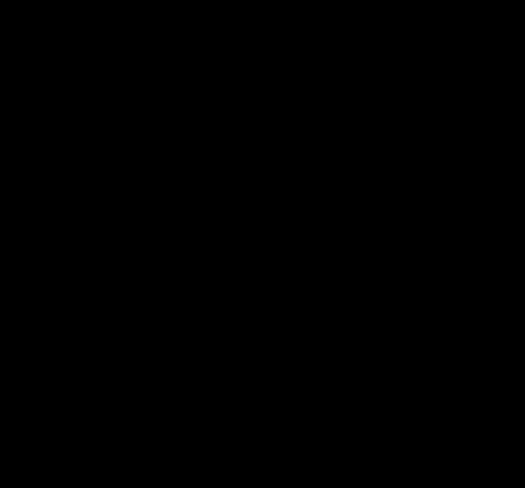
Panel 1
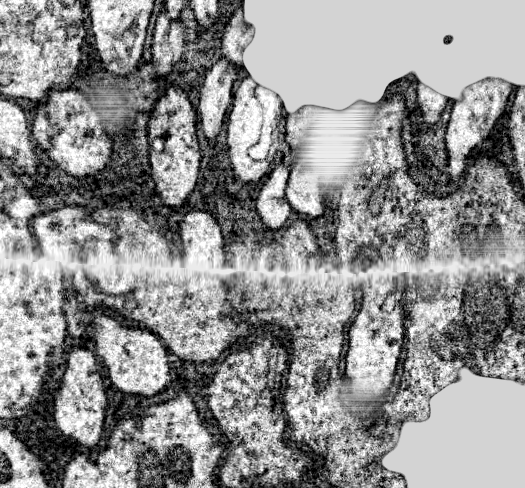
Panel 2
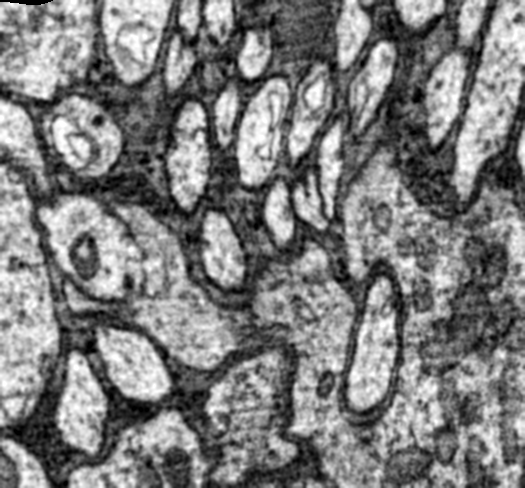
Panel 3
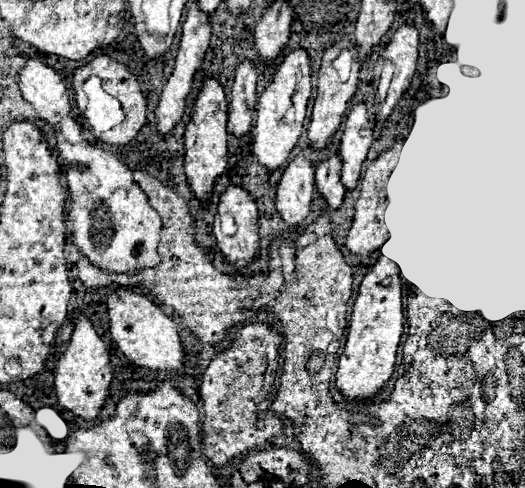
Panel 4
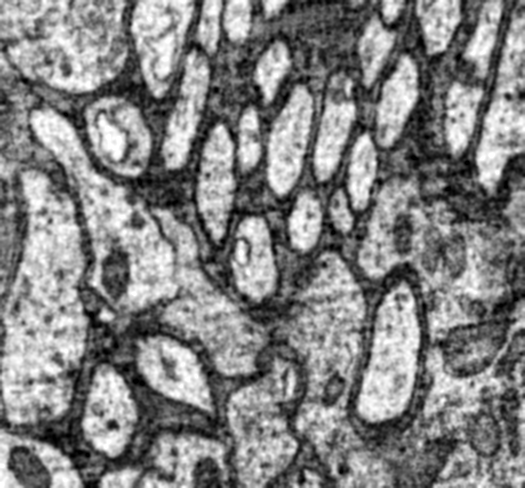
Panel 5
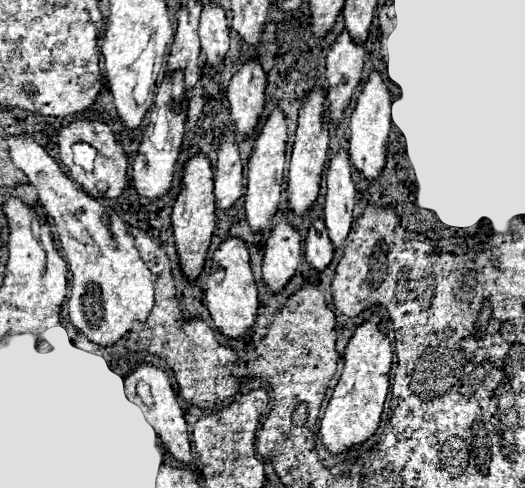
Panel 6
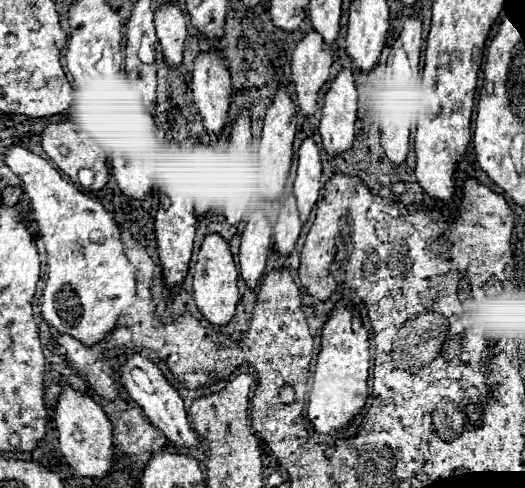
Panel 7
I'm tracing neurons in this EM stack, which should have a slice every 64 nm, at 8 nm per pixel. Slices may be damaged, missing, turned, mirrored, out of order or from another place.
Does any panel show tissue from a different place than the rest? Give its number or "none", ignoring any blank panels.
none

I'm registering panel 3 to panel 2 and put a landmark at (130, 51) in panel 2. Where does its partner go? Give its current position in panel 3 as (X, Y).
(142, 53)

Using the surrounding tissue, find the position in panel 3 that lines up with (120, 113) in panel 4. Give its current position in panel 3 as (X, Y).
(98, 151)

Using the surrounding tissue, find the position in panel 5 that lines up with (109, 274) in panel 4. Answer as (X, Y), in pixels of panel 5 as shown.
(126, 305)

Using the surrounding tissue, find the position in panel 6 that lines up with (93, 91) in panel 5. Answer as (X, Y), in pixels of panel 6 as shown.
(61, 112)

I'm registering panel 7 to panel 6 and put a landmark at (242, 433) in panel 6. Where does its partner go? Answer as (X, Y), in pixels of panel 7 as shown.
(235, 406)

